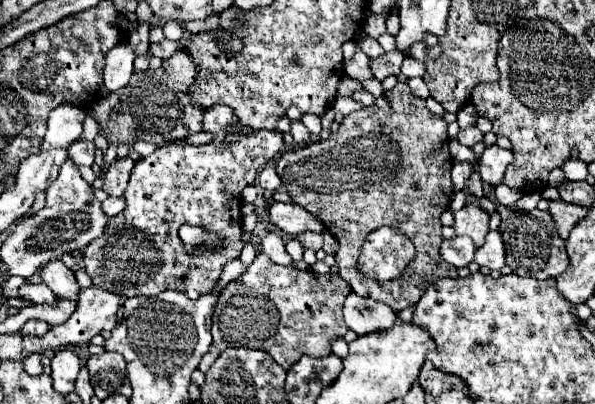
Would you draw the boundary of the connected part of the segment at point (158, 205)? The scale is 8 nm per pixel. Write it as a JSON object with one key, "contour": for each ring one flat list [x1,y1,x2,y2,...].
{"contour":[[214,105,204,111,204,131,214,135,214,141,208,145,164,145,156,149,152,155,138,161,132,169,124,199,126,207,122,213,110,217,104,235,94,239,84,249,84,269,90,275,92,283,104,287,104,291,116,293,120,297,154,297,166,289,174,289,184,293,188,299,198,299,202,293,208,293,218,281,218,275,208,275,206,261,186,259,186,249,178,237,180,225,198,225,208,229,208,233,216,233,222,239,224,249,240,251,242,243,242,227,240,227,240,207,242,207,242,189,252,185,264,165,280,151,284,151,282,133,278,131,254,131,252,135,238,135,226,131,230,121,238,121,230,107]]}

